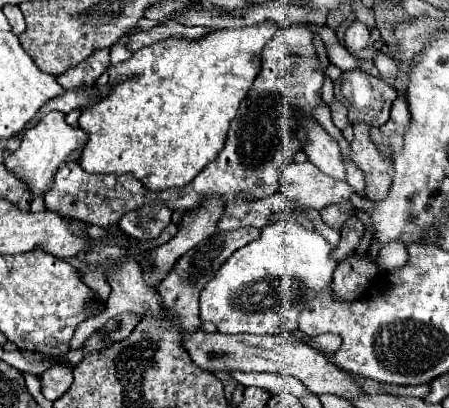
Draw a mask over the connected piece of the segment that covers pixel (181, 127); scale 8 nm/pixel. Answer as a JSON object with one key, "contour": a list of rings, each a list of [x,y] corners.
{"contour":[[[258,25],[218,29],[196,43],[166,39],[110,67],[108,95],[80,115],[88,143],[78,165],[86,173],[132,173],[150,191],[188,185],[222,151],[230,121],[258,75],[262,49],[276,31],[278,25]]]}

